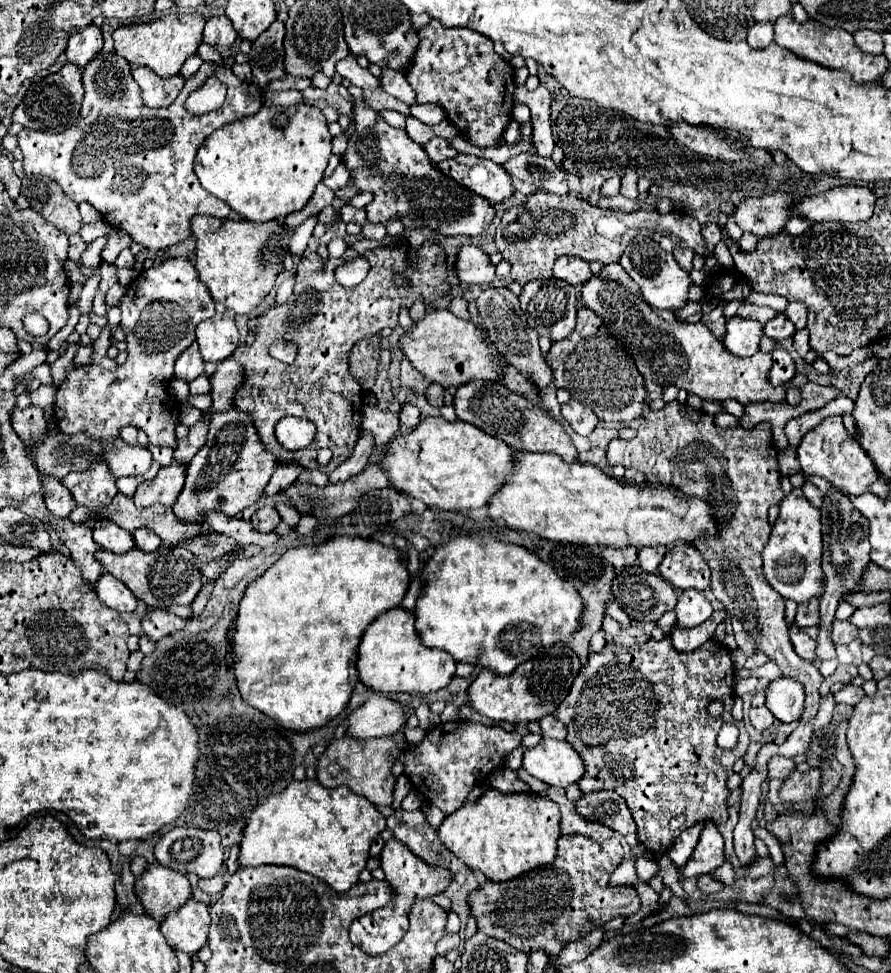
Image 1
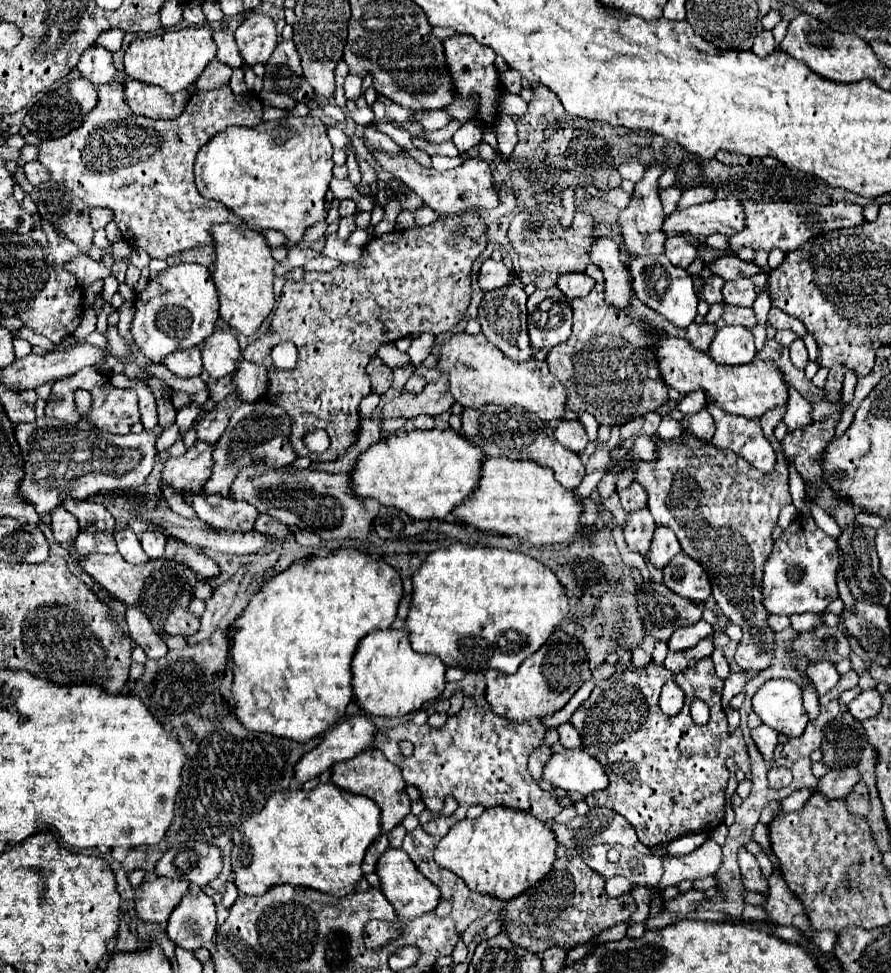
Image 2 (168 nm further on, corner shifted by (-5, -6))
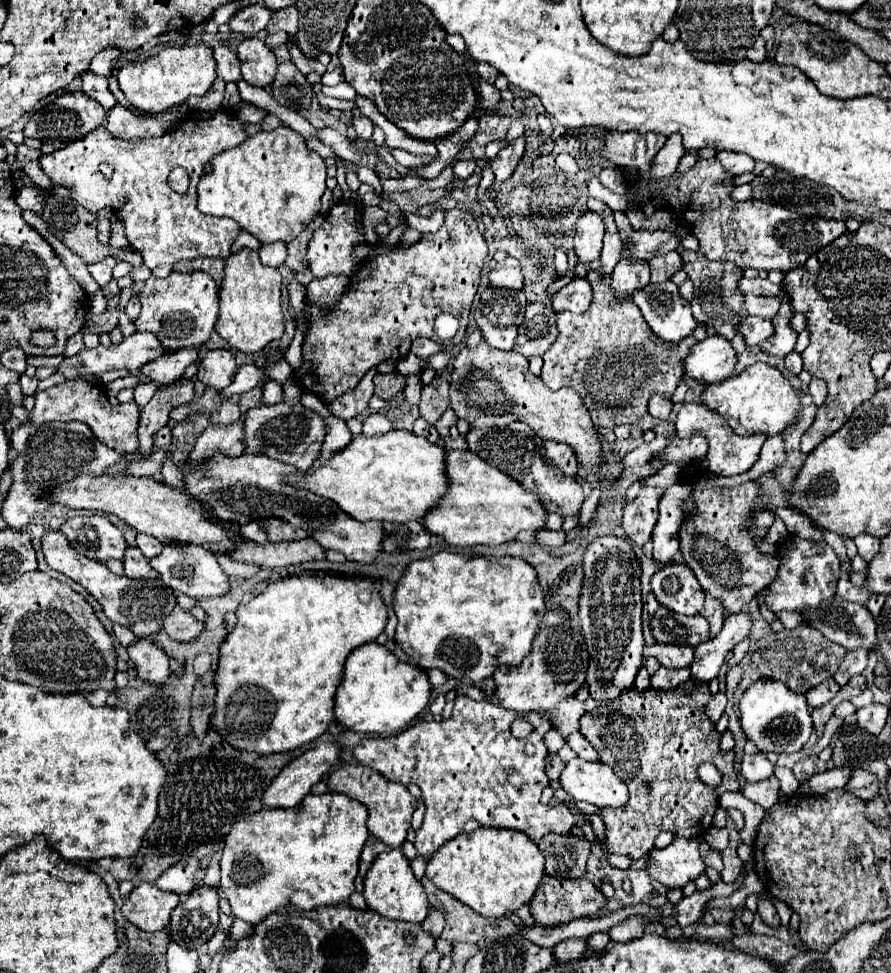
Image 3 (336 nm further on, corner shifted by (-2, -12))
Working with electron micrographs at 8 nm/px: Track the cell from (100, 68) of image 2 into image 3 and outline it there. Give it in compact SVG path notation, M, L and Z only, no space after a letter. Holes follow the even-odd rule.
M87 70L85 74L81 74L81 80L83 80L83 92L93 100L97 100L107 110L117 104L117 98L109 90L109 80L105 76L97 76L91 70Z

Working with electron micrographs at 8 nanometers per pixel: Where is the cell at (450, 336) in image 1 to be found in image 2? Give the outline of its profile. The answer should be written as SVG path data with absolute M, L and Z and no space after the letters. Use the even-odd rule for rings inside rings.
M454 334L440 348L438 370L442 370L450 378L454 402L458 402L464 408L478 410L486 404L522 406L524 410L538 414L546 424L564 418L566 388L560 384L558 378L550 374L546 362L538 364L534 358L528 358L524 362L510 360L496 346L492 346L484 338L484 334Z

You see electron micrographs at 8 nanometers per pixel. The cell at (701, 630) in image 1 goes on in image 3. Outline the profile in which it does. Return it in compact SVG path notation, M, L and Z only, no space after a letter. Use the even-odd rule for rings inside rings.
M659 668L653 676L651 676L651 688L655 690L671 690L677 688L679 684L683 684L685 680L689 680L691 676L691 668Z

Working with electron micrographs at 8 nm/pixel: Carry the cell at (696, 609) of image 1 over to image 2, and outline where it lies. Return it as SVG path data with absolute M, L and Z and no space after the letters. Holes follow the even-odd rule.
M702 620L696 626L686 626L686 628L676 630L666 644L668 644L670 652L680 652L680 650L688 650L688 648L696 646L696 642L700 642L702 638L706 638L710 634L714 634L714 628Z

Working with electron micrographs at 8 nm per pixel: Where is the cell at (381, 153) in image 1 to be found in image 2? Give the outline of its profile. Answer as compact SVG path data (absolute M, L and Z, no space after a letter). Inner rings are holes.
M368 124L368 126L364 128L364 144L366 144L366 148L370 148L370 150L382 148L382 150L388 150L390 154L398 154L398 152L402 150L400 146L396 146L396 142L394 142L390 136L386 136L386 134L382 134L380 130L376 130L374 124Z

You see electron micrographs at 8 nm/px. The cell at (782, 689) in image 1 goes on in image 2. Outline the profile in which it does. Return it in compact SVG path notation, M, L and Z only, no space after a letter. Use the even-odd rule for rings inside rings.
M768 680L752 698L752 710L760 720L788 738L802 736L808 714L802 706L802 690L792 680Z

